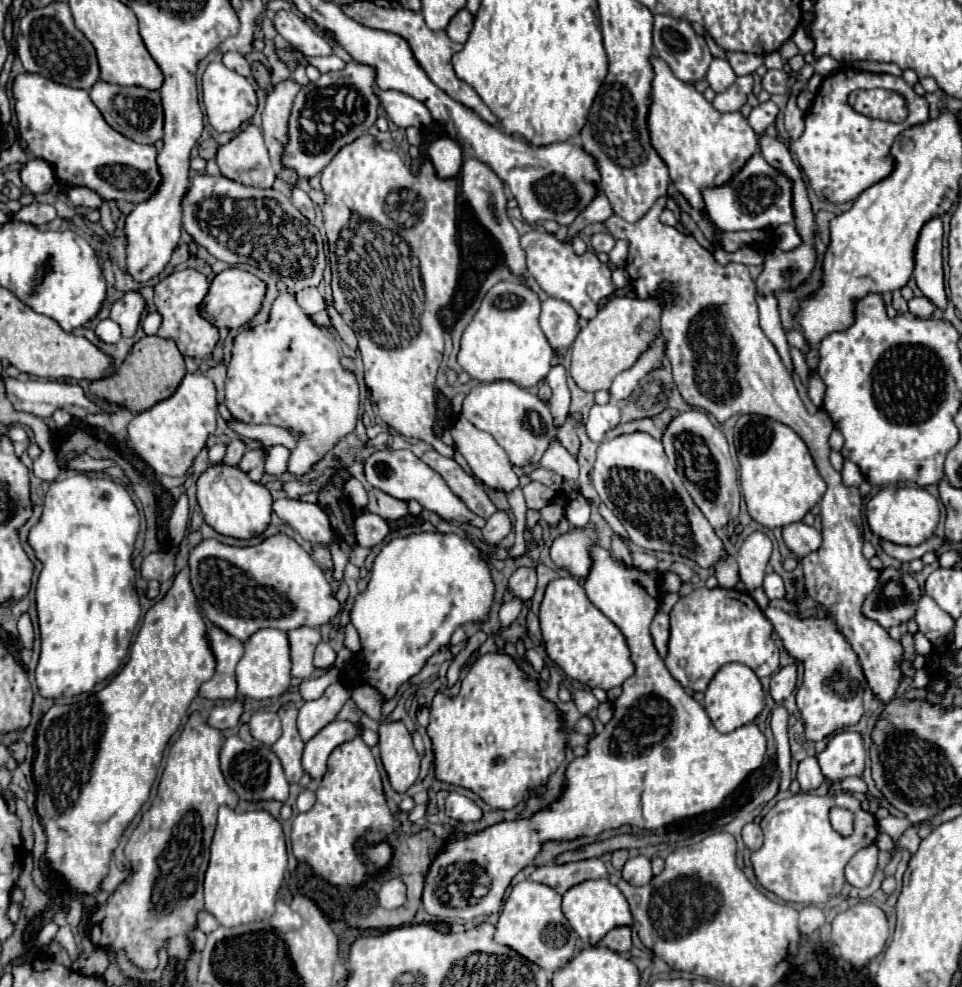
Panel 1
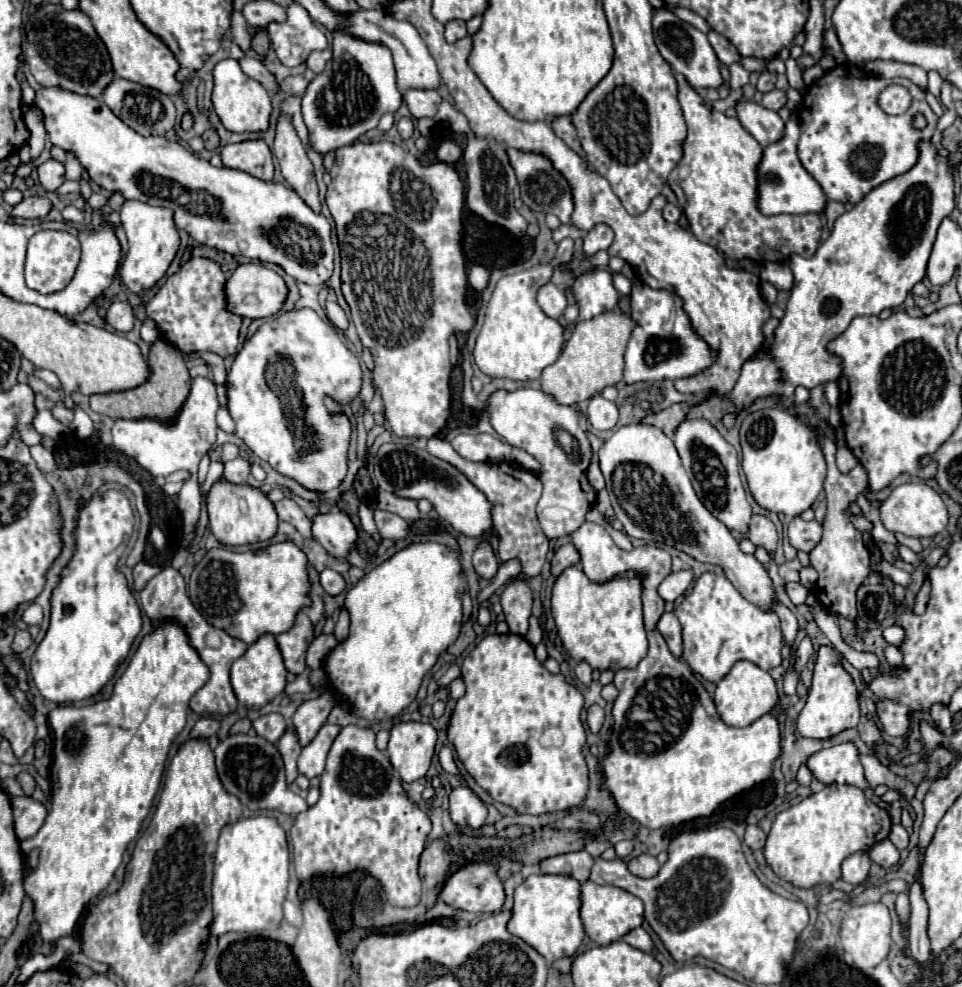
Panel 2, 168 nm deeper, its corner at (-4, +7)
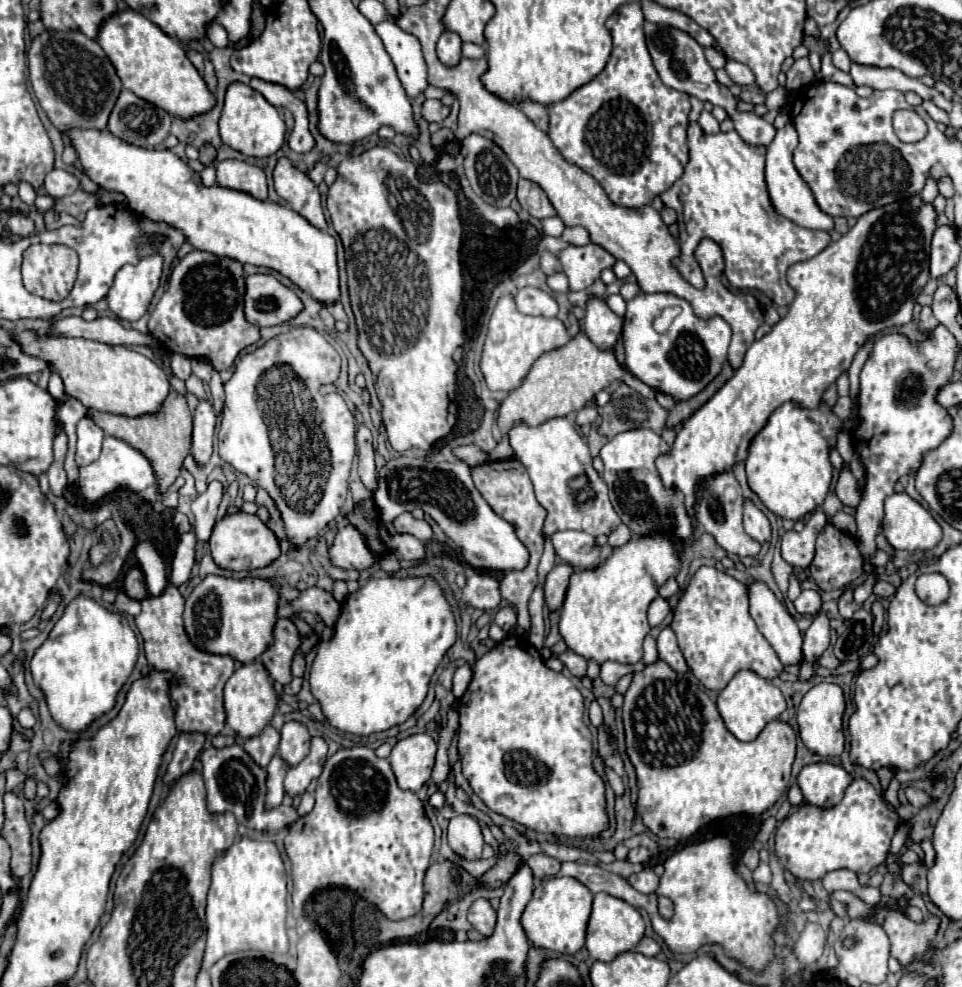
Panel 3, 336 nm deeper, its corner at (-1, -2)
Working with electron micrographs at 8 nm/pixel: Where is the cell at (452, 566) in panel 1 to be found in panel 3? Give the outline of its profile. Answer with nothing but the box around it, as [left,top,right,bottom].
[310,578,456,736]

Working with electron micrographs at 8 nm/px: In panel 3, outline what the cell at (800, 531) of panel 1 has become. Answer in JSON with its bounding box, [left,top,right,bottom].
[782,510,828,568]

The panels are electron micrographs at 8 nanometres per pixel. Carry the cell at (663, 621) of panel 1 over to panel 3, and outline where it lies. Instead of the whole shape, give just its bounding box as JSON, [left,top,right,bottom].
[656,628,688,674]

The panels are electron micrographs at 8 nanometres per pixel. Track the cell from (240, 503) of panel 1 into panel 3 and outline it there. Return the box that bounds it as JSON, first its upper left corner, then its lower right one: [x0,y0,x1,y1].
[210,512,280,572]

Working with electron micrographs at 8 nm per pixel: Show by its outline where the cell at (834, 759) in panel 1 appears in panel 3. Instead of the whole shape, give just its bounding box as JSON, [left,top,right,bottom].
[798,762,850,808]

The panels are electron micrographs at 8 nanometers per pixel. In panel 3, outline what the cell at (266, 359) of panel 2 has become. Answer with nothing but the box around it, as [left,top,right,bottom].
[218,328,356,546]

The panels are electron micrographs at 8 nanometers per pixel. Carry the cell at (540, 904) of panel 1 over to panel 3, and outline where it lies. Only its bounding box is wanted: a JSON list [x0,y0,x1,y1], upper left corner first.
[522,878,594,956]

